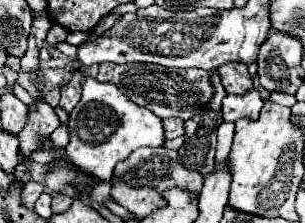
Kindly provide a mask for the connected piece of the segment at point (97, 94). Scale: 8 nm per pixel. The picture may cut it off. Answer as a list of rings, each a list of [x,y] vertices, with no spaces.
[[[93,77],[83,81],[81,101],[77,115],[69,115],[69,145],[65,147],[67,157],[85,173],[111,181],[117,163],[125,161],[139,147],[161,147],[165,143],[163,121],[149,109],[135,105],[115,85],[101,83]]]

